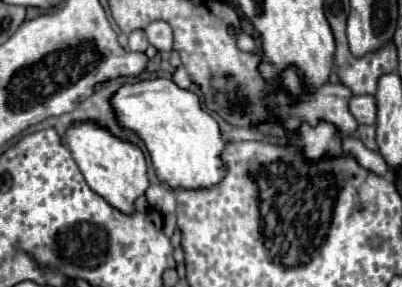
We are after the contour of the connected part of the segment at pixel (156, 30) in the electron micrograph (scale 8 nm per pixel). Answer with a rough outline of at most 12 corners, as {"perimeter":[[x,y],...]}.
{"perimeter":[[164,21],[144,29],[156,51],[172,51],[172,29]]}

